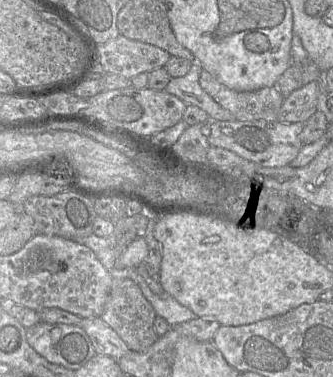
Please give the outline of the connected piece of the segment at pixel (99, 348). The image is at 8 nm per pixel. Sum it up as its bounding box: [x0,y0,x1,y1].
[80,317,130,360]

